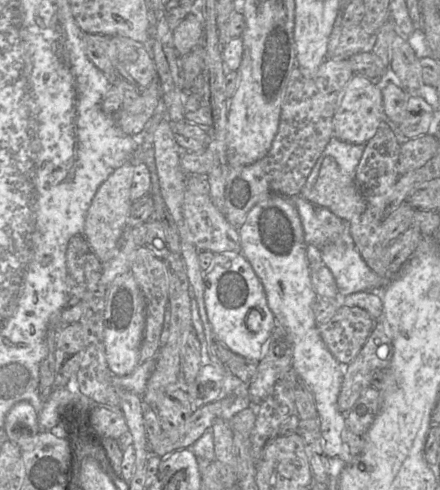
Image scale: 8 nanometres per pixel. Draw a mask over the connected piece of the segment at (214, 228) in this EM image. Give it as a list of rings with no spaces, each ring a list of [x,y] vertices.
[[[186,174],[182,212],[190,236],[190,242],[193,243],[199,251],[209,250],[214,254],[241,252],[238,230],[227,221],[224,214],[213,204],[206,176]]]

